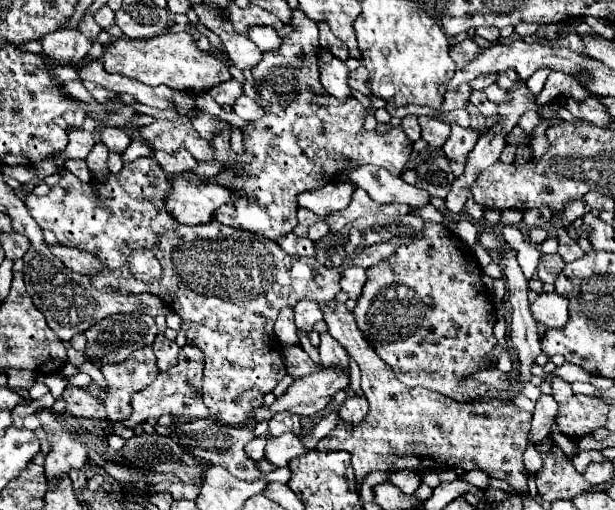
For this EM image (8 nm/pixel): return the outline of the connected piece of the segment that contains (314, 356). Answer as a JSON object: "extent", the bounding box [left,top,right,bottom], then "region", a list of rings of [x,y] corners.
{"extent":[298,331,322,367],"region":[[[300,331],[300,335],[298,335],[298,337],[300,337],[300,343],[302,343],[302,349],[304,349],[304,351],[310,355],[310,359],[312,359],[312,361],[314,361],[318,367],[322,367],[322,363],[320,363],[320,355],[318,355],[318,349],[316,349],[316,347],[310,343],[308,333],[302,333],[302,331]]]}

